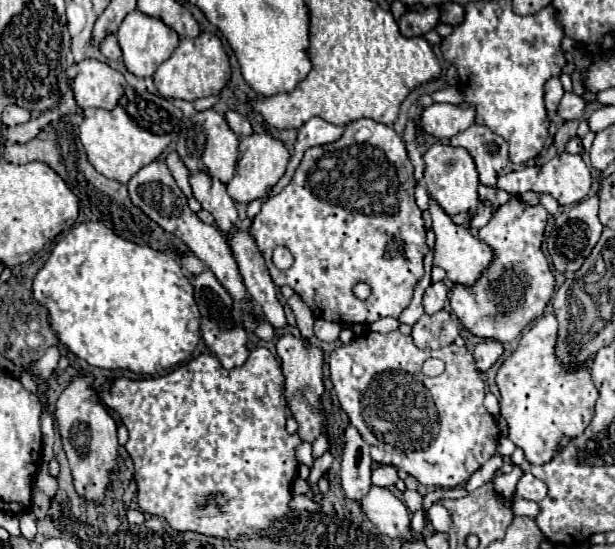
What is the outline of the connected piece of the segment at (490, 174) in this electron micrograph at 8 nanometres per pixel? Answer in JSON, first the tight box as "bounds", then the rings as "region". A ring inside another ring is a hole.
{"bounds":[450,125,508,185],"region":[[[470,125],[466,131],[454,135],[450,145],[464,147],[474,157],[482,185],[496,185],[498,173],[508,163],[508,143],[484,125]]]}

